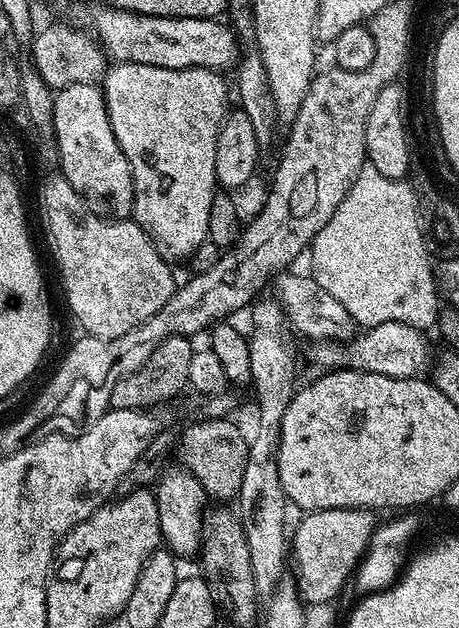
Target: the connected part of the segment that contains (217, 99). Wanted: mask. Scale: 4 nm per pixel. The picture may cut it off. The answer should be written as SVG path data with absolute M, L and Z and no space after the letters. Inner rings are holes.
M113 63L105 72L103 80L103 94L111 129L115 133L115 141L123 149L133 174L133 214L132 218L139 224L142 232L149 236L153 248L167 261L173 259L188 260L209 239L209 222L213 208L213 196L218 194L219 184L215 173L215 157L217 156L217 136L221 134L221 124L227 118L225 106L229 103L231 87L225 84L224 74L210 71L207 67L188 67L187 69L163 69L155 65L139 65L138 63Z

